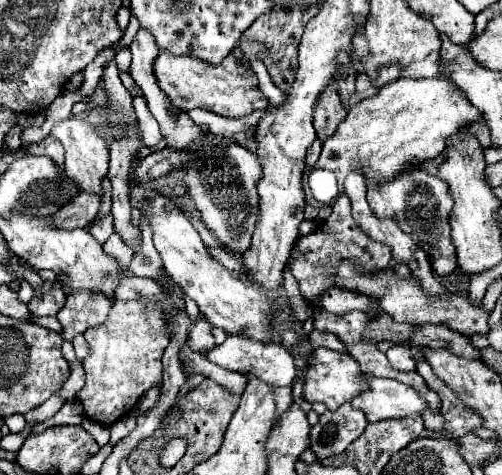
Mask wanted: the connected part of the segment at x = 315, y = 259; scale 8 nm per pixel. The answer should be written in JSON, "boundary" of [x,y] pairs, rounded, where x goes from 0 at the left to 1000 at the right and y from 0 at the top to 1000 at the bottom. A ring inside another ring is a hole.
{"boundary":[[[679,411],[663,427],[663,448],[651,465],[635,474],[635,482],[620,495],[596,499],[588,524],[580,533],[580,575],[596,596],[596,613],[604,629],[631,625],[631,617],[647,617],[647,608],[663,608],[663,583],[647,579],[647,562],[671,558],[671,549],[703,545],[711,549],[711,566],[767,566],[779,549],[779,524],[763,512],[739,507],[703,465],[699,457],[699,423],[691,411]]]}

